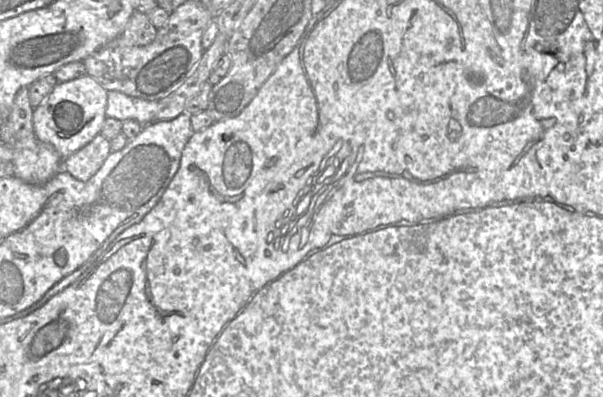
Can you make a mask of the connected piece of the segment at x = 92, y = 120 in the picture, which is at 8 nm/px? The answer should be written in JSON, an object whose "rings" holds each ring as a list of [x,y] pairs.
{"rings":[[[84,75],[58,82],[48,97],[33,112],[33,128],[39,141],[51,144],[62,158],[67,158],[100,134],[106,119],[108,91],[94,78]]]}

